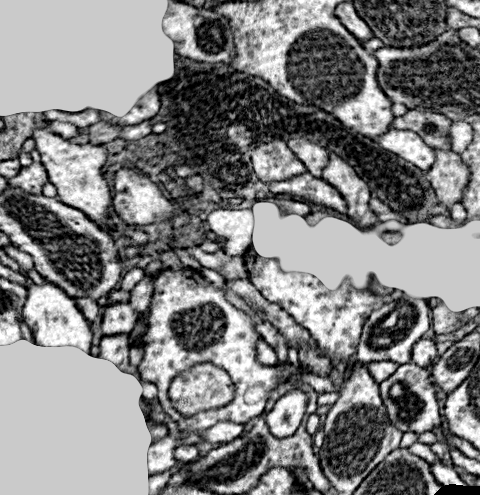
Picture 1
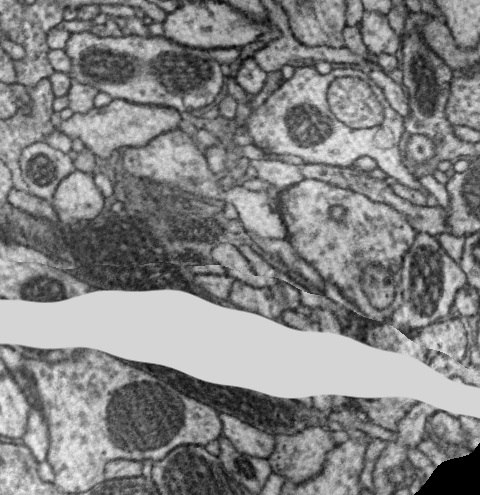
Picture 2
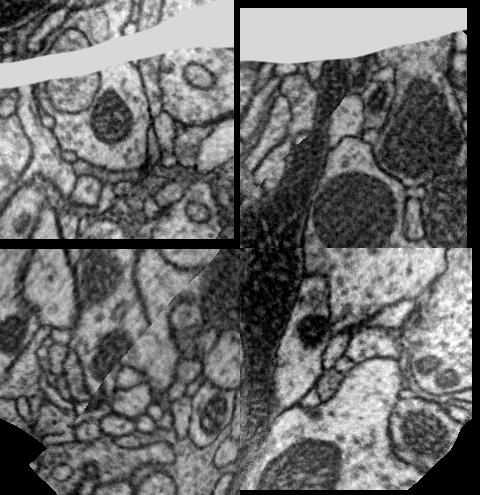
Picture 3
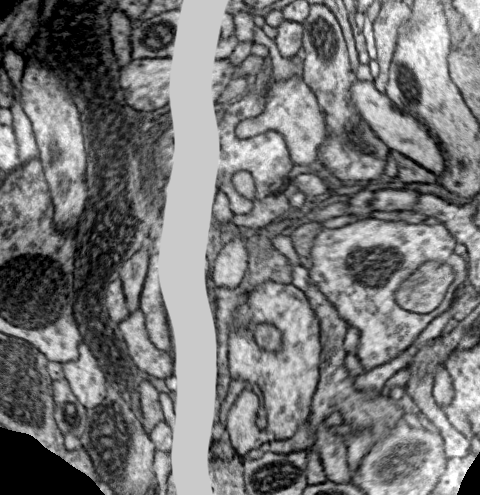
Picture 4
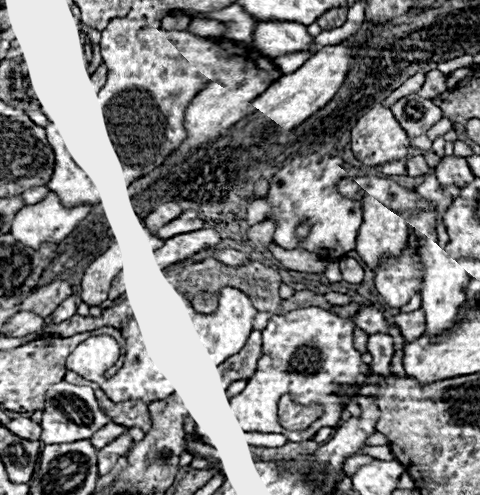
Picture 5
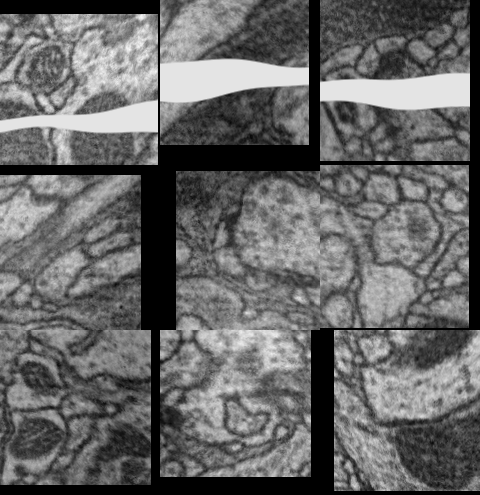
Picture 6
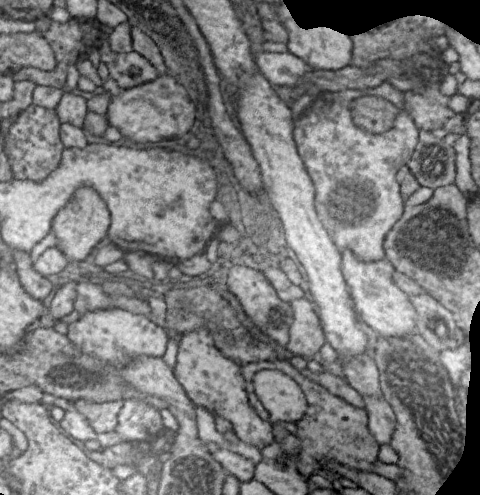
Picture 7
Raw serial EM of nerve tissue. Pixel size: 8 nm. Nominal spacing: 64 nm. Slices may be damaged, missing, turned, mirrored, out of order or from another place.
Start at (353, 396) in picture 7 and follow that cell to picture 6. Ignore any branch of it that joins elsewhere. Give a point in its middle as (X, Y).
(218, 307)

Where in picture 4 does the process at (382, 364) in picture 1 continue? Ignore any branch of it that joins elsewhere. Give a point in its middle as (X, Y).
(314, 475)

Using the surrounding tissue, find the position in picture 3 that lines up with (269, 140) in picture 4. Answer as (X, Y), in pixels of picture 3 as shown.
(181, 257)

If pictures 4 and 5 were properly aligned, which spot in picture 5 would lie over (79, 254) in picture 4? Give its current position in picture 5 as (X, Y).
(181, 155)

